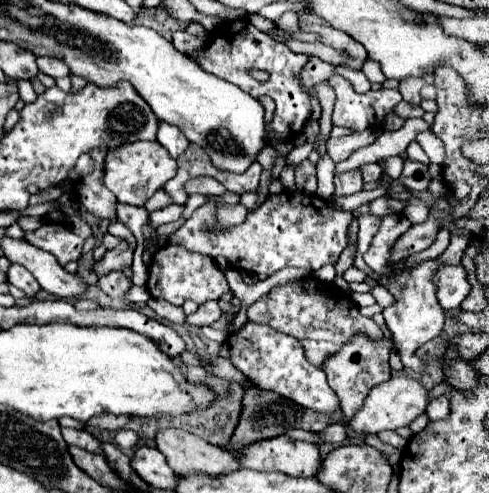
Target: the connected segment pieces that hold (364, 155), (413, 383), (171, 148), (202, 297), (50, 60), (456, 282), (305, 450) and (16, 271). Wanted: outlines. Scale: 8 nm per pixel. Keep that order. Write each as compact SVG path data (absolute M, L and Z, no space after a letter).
M409 118L401 130L383 132L375 140L375 144L353 152L349 160L345 160L343 164L337 164L337 172L347 172L347 170L353 170L353 168L359 168L361 164L377 162L381 158L401 156L407 150L409 142L413 142L415 136L423 130L431 130L431 126L427 122L423 122L423 118Z
M391 376L387 382L375 386L359 408L357 416L349 420L349 428L357 434L379 434L383 430L397 430L401 426L409 426L421 412L427 408L427 390L413 378L407 376Z
M165 122L159 124L157 140L159 140L159 144L161 144L163 148L167 148L167 152L169 152L173 158L177 158L179 154L183 154L185 148L187 148L187 144L189 144L189 140L185 138L185 134L183 134L177 126L165 124Z
M167 244L151 260L147 290L153 298L165 300L173 306L183 306L185 300L193 300L197 304L203 304L207 300L219 300L223 294L229 292L229 286L223 272L215 266L211 258L195 252L187 252L181 246Z
M41 56L37 58L37 66L43 74L49 74L53 78L61 78L61 76L69 76L69 68L65 68L63 60L57 60L53 56Z
M441 264L441 268L437 268L437 276L433 276L433 280L437 280L437 300L441 302L441 306L445 310L459 308L459 304L469 294L467 274L465 274L465 268L461 268L461 266Z
M275 436L273 440L259 440L241 448L241 466L263 472L283 472L289 476L315 476L321 468L317 444L297 442L289 436Z
M11 264L9 272L7 272L7 280L13 286L17 286L19 290L23 290L25 296L29 296L29 298L35 298L39 294L39 290L41 290L41 286L33 278L33 274L27 268L23 268L21 264Z

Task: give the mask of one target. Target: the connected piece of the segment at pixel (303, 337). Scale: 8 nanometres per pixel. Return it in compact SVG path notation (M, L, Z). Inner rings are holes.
M315 276L275 286L247 308L247 317L253 322L267 324L277 332L295 336L301 342L307 360L315 366L321 366L327 356L337 352L357 332L365 332L373 340L383 336L379 326L359 312L357 302L349 294L339 290L333 282L327 284Z

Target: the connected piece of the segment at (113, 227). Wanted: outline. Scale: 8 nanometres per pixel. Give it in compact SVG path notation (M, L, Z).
M110 220L109 222L109 233L114 236L121 237L124 239L136 239L132 232L118 220Z

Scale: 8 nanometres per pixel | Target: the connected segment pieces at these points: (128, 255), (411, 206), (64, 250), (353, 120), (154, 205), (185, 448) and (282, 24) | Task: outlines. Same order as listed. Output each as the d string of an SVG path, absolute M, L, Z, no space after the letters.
M121 240L121 244L113 250L107 250L103 260L95 264L95 272L99 276L113 272L113 270L121 270L123 266L129 266L133 262L133 248L129 246L127 240Z
M414 196L409 201L403 214L411 220L411 224L421 224L421 222L425 222L429 218L429 208L423 201Z
M45 222L39 230L27 232L27 242L35 244L37 248L53 254L63 266L71 260L79 260L83 240L75 236L73 230L69 230L65 224L59 222Z
M333 74L327 82L335 90L333 124L347 126L357 132L371 126L373 128L381 126L385 116L393 112L393 108L401 102L399 90L377 90L377 92L357 94L351 88L351 84L337 74Z
M163 188L159 189L144 205L145 210L151 213L157 209L164 208L171 203L171 198L169 194L163 190Z
M161 430L155 442L159 452L165 454L169 466L179 476L221 476L239 468L239 462L233 454L185 430Z
M285 12L279 20L275 20L275 24L279 28L285 28L285 30L297 30L297 14L295 12Z

